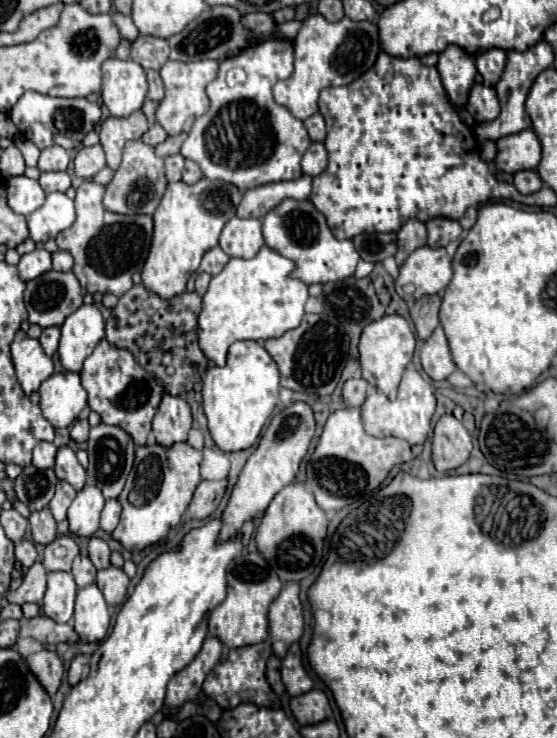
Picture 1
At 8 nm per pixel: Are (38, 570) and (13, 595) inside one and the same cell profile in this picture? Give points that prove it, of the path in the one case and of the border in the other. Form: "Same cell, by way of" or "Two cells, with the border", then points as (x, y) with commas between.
Same cell, by way of (15, 596)

